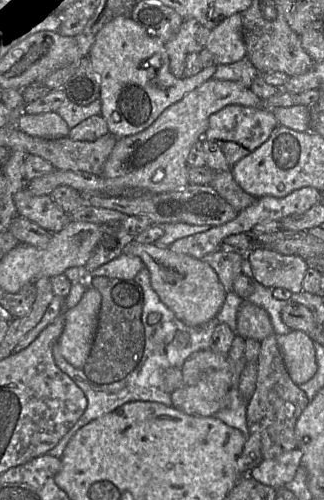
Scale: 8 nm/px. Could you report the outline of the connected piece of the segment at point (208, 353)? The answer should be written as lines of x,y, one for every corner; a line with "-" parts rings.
211,349
193,353
181,367
183,379
179,388
171,393
172,406
193,416
212,417
228,405
228,392
232,370
228,355
214,353

